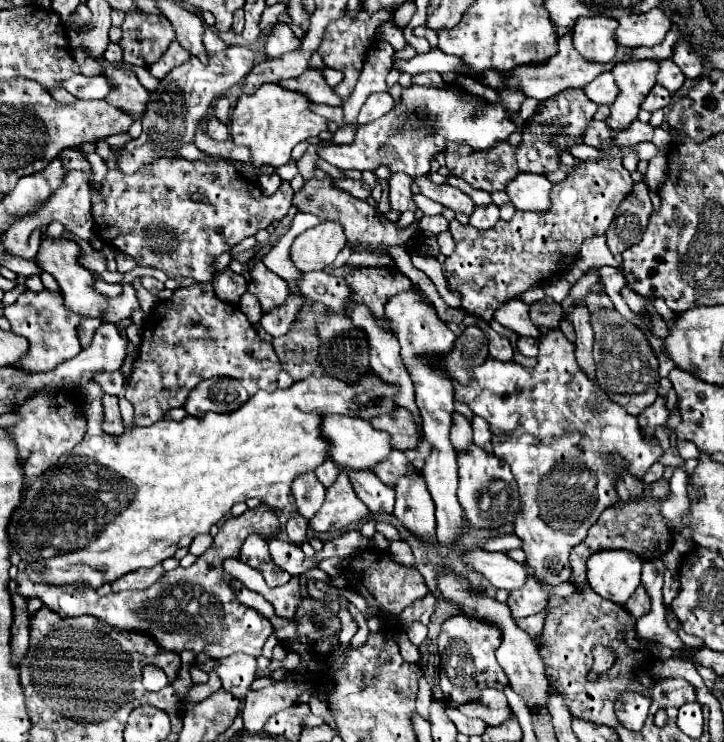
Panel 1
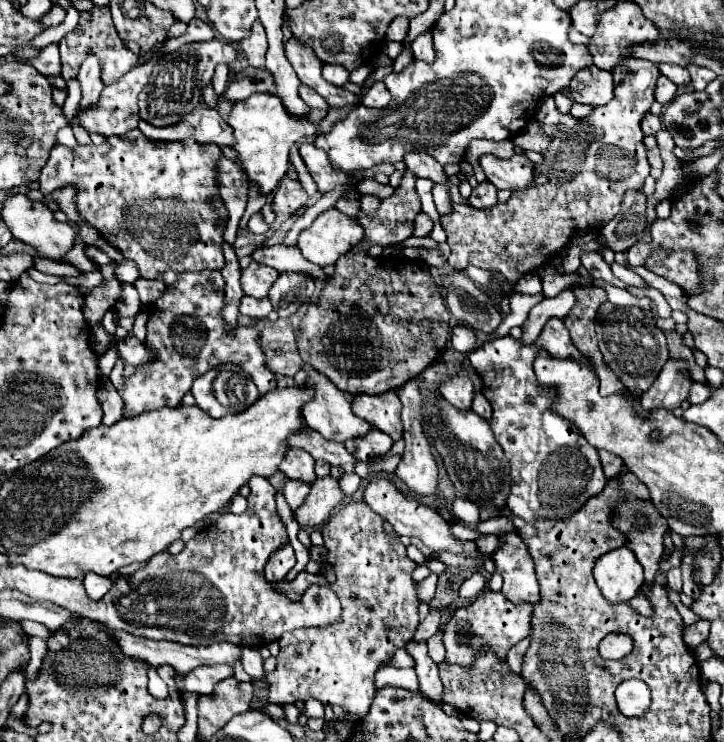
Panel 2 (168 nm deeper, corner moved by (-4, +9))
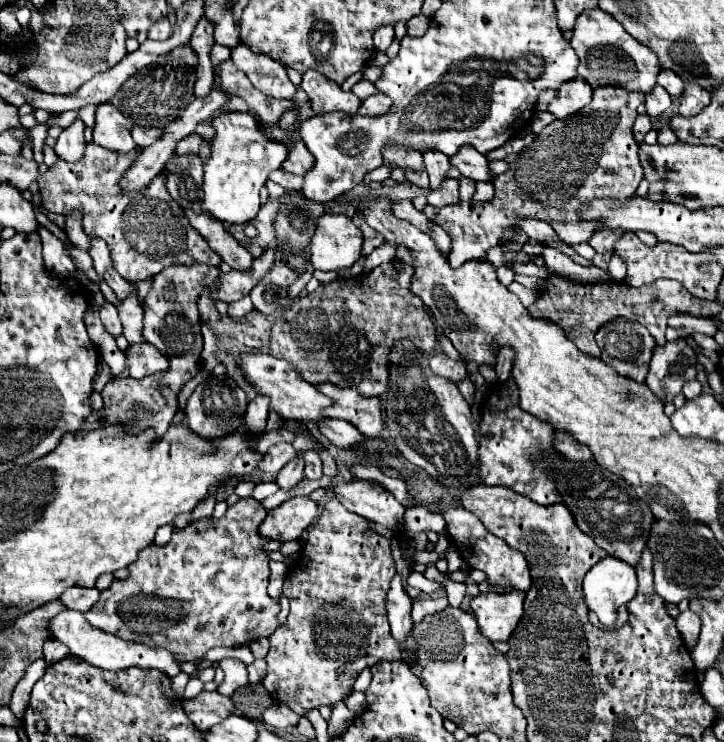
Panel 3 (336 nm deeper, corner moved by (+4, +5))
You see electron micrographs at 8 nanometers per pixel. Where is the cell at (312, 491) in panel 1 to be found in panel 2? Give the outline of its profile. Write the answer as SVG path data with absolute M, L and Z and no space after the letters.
M289 448L285 458L283 458L283 462L281 462L281 472L287 478L305 480L307 484L311 484L317 478L315 472L313 472L313 464L315 464L315 460L305 450Z

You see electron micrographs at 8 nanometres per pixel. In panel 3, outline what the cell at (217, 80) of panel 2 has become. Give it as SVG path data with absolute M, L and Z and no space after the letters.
M213 46L213 50L211 50L211 62L213 62L213 66L217 68L221 62L225 62L227 58L229 58L229 54L231 54L231 50L229 48L225 48L225 46Z

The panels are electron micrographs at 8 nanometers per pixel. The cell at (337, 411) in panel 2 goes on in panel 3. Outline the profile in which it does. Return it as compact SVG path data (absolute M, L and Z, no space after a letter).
M245 354L245 356L241 356L239 364L241 364L245 378L257 388L257 392L271 398L271 410L279 412L287 420L319 424L325 418L323 412L329 406L333 406L333 400L327 398L325 394L321 394L313 384L303 380L301 372L291 362L273 358L271 354Z

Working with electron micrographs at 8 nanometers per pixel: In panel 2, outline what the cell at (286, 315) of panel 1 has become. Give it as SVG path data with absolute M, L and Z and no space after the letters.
M279 274L277 282L269 290L269 300L281 318L289 318L309 300L313 290L315 282L307 274Z

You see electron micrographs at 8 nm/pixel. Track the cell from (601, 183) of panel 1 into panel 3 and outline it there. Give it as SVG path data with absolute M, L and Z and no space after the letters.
M597 86L593 102L575 116L555 120L543 128L535 140L523 148L509 164L509 170L497 176L495 196L485 204L455 204L437 208L427 204L423 214L439 224L451 238L447 262L459 268L469 260L485 260L487 250L501 246L503 234L515 228L527 216L543 222L577 222L579 208L597 198L629 198L635 194L643 166L639 162L639 144L633 138L637 106L645 102L643 92L629 92L621 86Z

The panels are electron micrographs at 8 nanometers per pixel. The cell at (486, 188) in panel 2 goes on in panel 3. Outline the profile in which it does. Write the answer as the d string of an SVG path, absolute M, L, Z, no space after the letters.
M461 178L459 192L461 192L461 202L471 202L473 194L475 194L475 182L469 178Z

